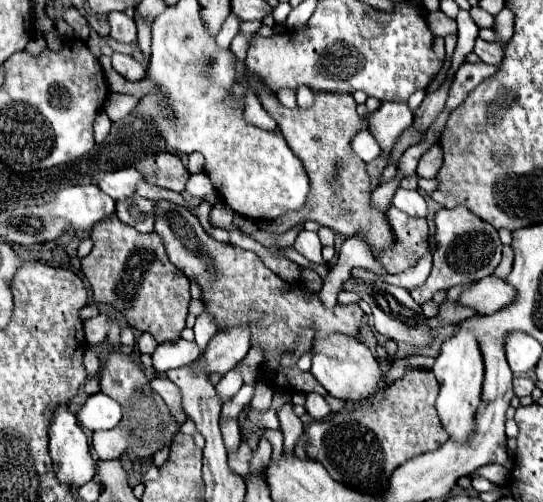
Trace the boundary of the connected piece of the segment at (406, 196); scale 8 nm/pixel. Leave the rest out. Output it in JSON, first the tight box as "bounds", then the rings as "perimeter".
{"bounds":[393,188,427,216],"perimeter":[[[399,188],[393,196],[393,206],[403,210],[409,216],[427,216],[427,204],[425,198],[417,190],[403,190]]]}

